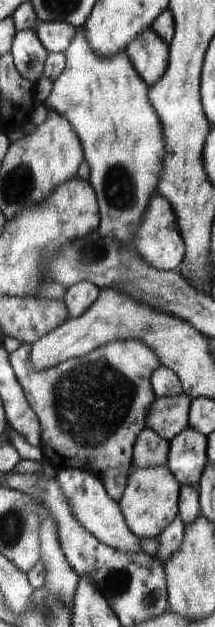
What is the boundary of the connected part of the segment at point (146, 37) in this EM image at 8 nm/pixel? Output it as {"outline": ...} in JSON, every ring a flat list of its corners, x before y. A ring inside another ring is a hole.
{"outline":[[152,26,138,35,125,51,147,85,154,85,165,76,166,65,169,65,168,45,154,32]]}

